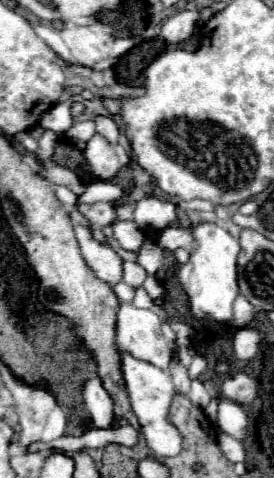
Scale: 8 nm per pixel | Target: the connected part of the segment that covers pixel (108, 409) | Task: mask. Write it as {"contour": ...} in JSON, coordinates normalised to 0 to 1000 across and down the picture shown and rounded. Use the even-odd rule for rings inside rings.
{"contour":[[[358,785],[343,793],[307,797],[299,831],[307,831],[307,843],[314,843],[321,860],[328,860],[328,872],[336,872],[343,889],[394,893],[394,885],[416,872],[416,843],[409,843],[409,831],[380,814],[372,793]]]}

